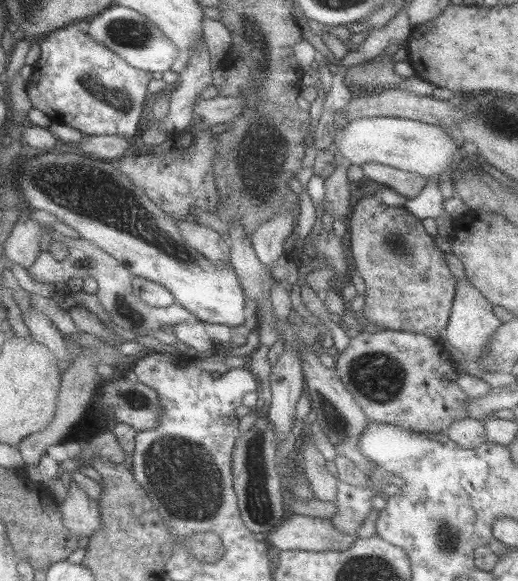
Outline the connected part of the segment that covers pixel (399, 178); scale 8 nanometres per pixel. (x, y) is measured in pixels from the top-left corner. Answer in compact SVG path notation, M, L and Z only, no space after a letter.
M364 162L361 168L365 181L380 182L410 199L418 196L427 183L418 174L403 172L376 162Z

